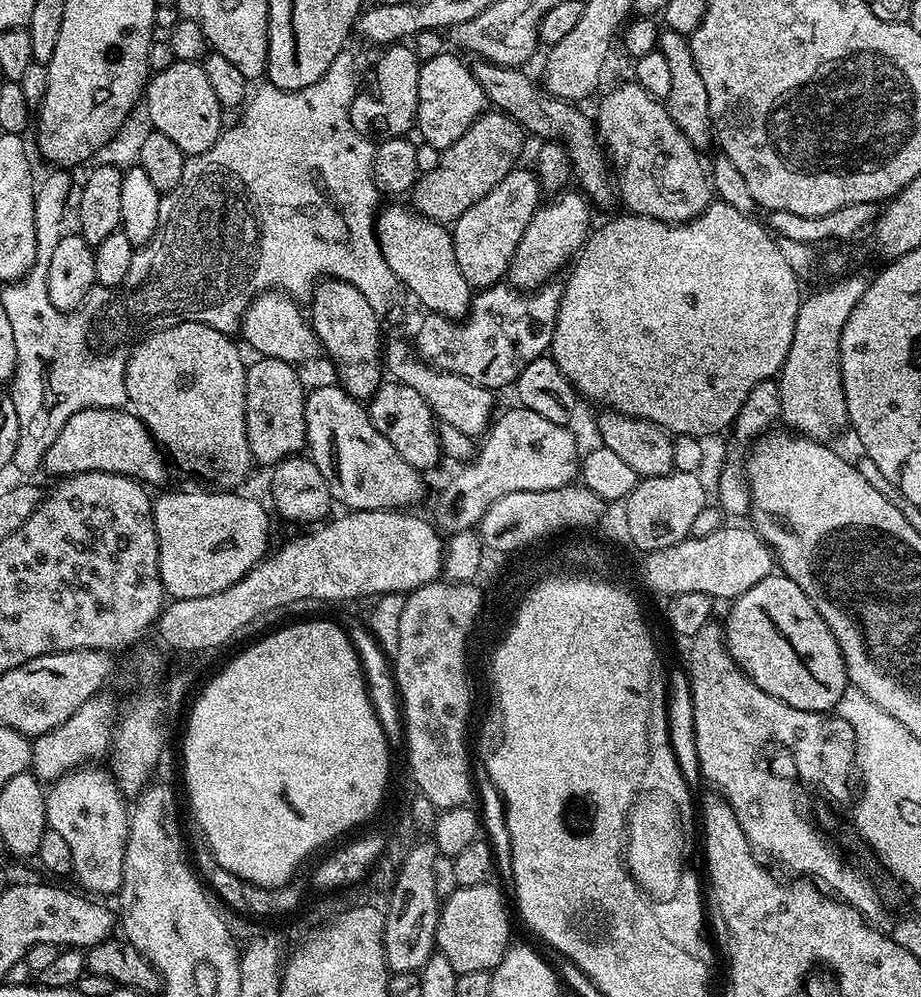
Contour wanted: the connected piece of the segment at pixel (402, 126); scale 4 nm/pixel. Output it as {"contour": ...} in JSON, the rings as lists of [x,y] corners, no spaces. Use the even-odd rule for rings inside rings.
{"contour":[[[404,42],[389,44],[376,60],[376,81],[369,92],[361,91],[352,99],[350,122],[358,134],[367,136],[373,141],[389,140],[395,136],[407,137],[416,123],[418,106],[418,78],[420,77],[421,60],[414,50]]]}

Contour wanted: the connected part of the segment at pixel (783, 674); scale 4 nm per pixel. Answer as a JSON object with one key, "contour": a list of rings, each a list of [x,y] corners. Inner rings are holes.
{"contour":[[[773,574],[762,578],[750,590],[731,601],[728,621],[723,621],[724,642],[738,667],[766,694],[807,712],[831,713],[839,705],[842,694],[850,687],[842,650],[818,610],[790,577]]]}

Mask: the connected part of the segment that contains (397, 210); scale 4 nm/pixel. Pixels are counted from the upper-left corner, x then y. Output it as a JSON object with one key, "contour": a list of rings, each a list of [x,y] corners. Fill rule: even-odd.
{"contour":[[[404,203],[405,205],[386,204],[376,213],[376,237],[378,246],[382,250],[382,258],[386,258],[386,266],[390,266],[390,270],[403,287],[405,284],[416,295],[417,302],[422,307],[428,308],[424,310],[437,316],[444,316],[447,320],[457,322],[463,320],[467,316],[469,308],[472,307],[474,289],[466,282],[466,278],[462,278],[458,258],[454,258],[454,242],[451,231],[445,225],[437,224],[436,221],[421,216],[407,203]]]}

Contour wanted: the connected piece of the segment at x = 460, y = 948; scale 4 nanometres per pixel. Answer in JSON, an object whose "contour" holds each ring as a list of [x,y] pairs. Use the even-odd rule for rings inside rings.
{"contour":[[[485,882],[478,886],[457,886],[439,905],[435,947],[439,955],[445,956],[459,974],[466,970],[491,972],[510,947],[508,941],[508,908],[504,896]]]}

